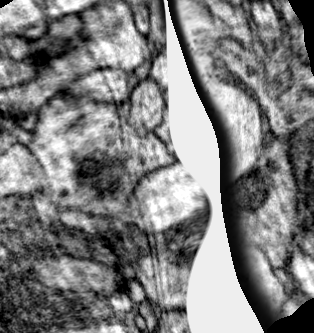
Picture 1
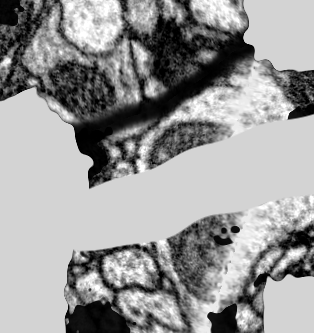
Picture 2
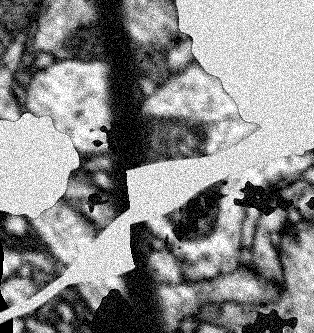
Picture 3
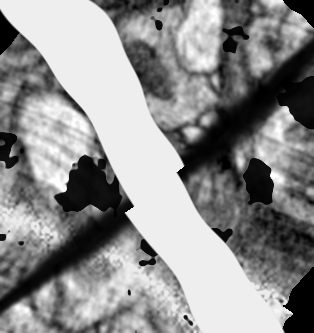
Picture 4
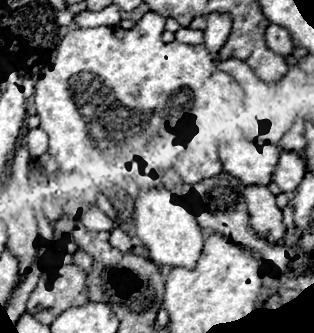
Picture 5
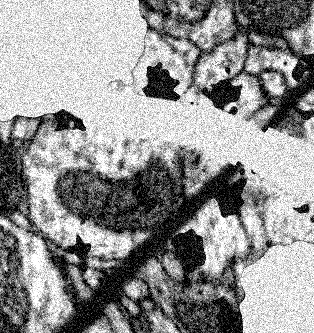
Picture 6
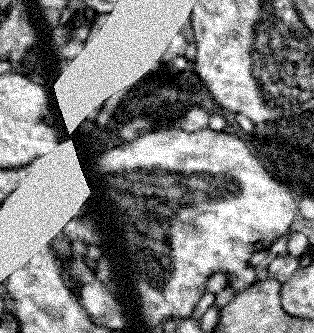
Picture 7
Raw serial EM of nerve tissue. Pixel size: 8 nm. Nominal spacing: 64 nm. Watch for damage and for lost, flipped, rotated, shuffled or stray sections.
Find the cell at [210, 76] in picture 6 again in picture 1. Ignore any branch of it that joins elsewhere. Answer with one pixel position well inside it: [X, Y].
[109, 84]

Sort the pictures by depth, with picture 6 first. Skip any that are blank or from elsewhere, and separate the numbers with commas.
6, 5, 7, 2, 3, 4, 1

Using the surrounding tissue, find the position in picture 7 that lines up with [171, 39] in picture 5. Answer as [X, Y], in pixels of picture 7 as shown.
[212, 289]

